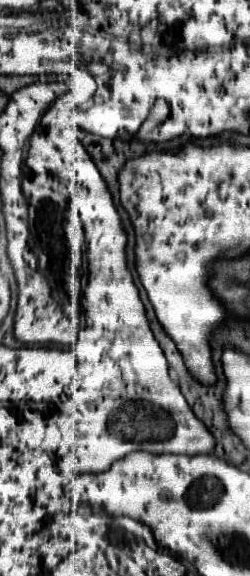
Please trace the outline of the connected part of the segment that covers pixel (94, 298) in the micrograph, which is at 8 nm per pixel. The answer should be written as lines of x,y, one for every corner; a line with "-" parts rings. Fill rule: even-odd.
102,179
102,197
88,201
80,207
84,235
86,235
86,261
88,261
88,285
82,293
82,309
90,315
90,321
96,325
104,325
106,329
106,347
108,345
122,345
122,357
110,359
106,357
104,371
100,373
100,365
96,361
94,371
98,367
98,387
70,387
70,395
62,397
58,403
58,427
52,429
54,441
54,463
72,469
74,473
102,473
110,469
110,465
132,451
148,451
148,453
178,453
178,455
198,455
198,453
214,453
216,441
208,427
196,419
192,409
188,407
186,399
182,397
178,385
168,375
166,357
156,343
148,319
144,313
144,305
138,297
138,289
134,287
132,275
126,267
126,233
122,229
118,211
112,203
110,191
-
146,403
156,405
156,411
150,411

